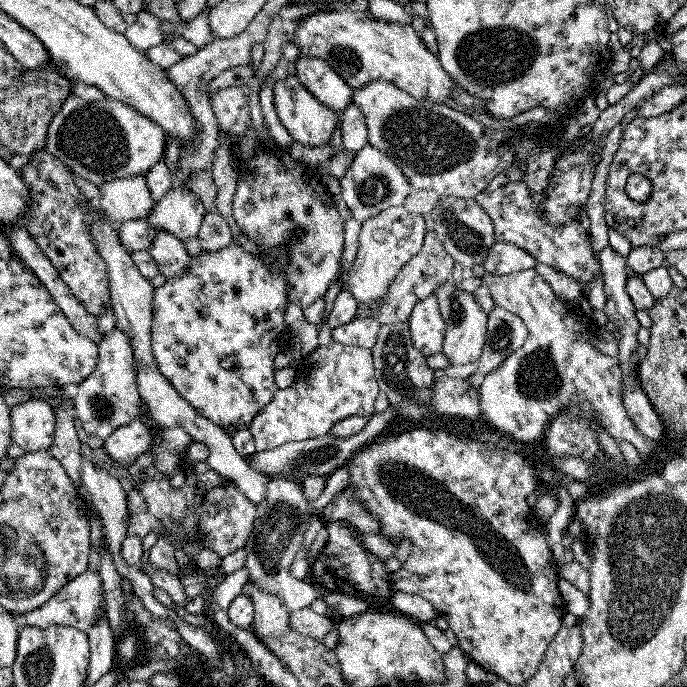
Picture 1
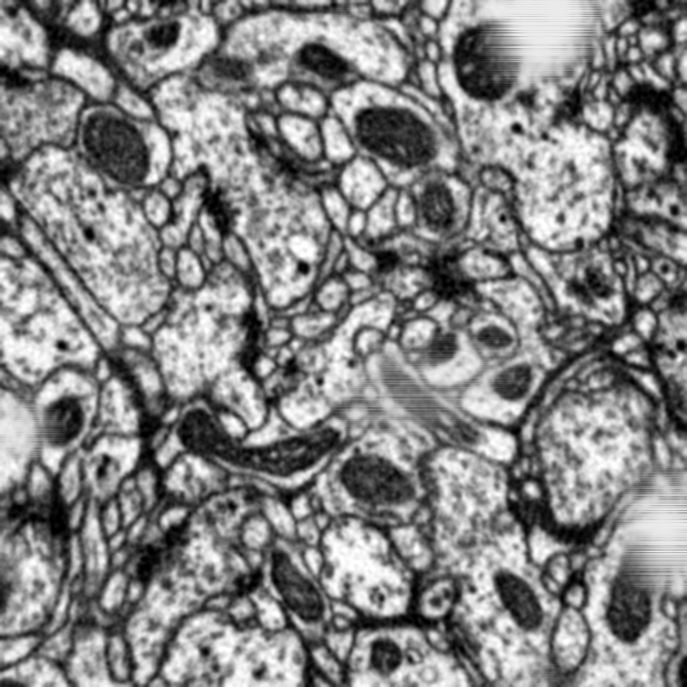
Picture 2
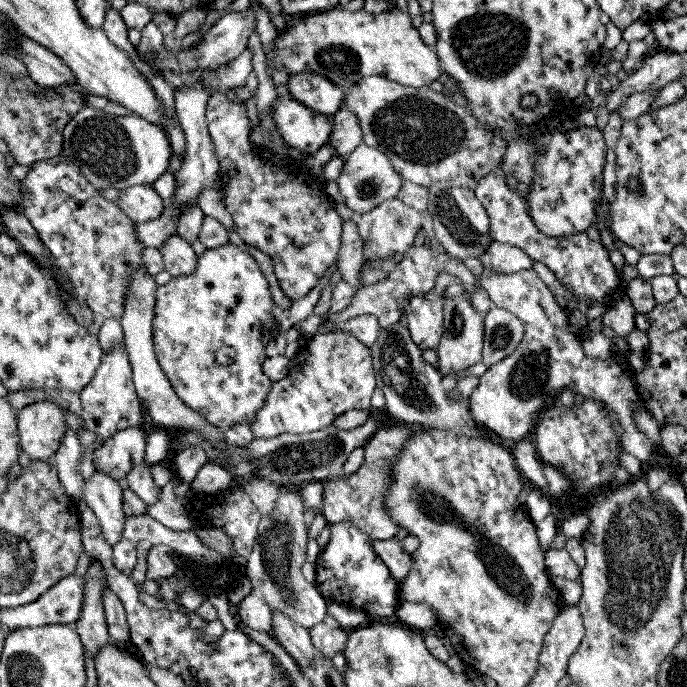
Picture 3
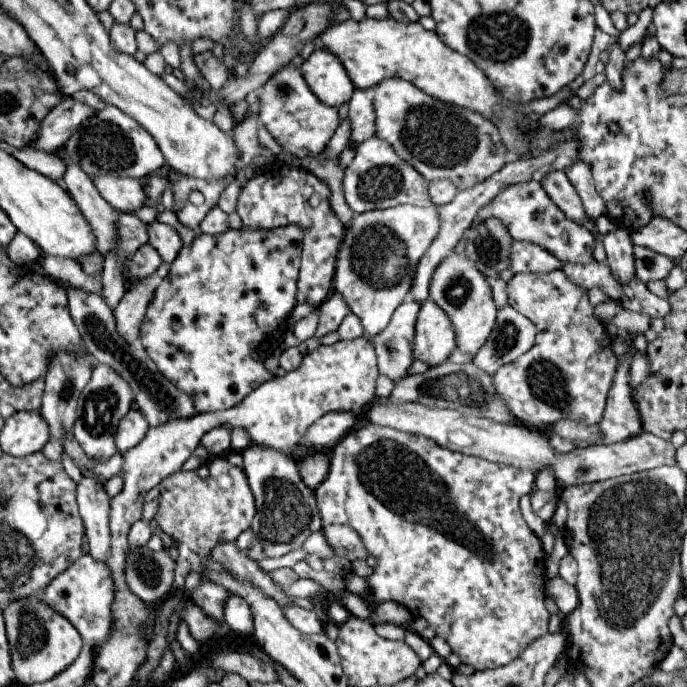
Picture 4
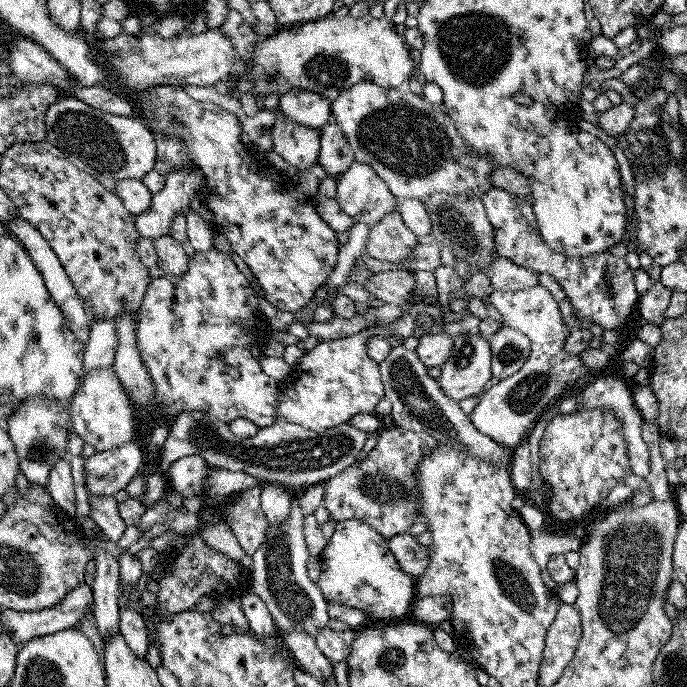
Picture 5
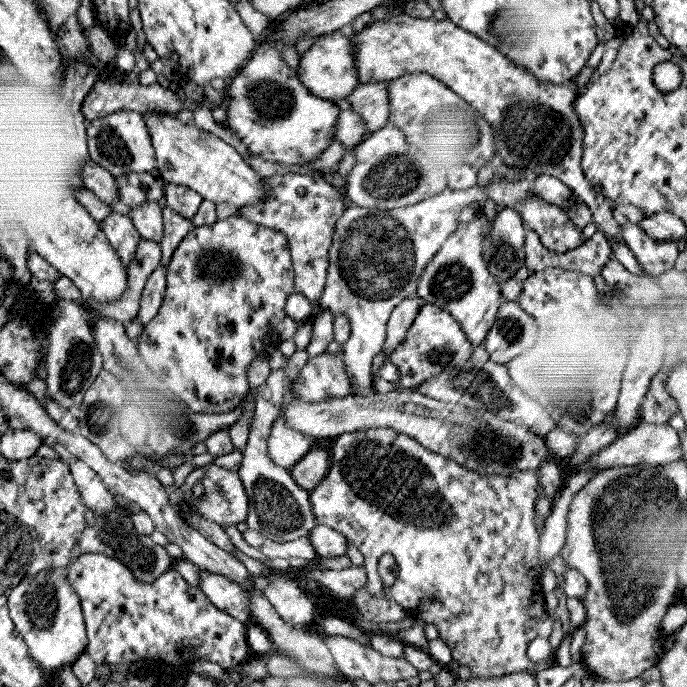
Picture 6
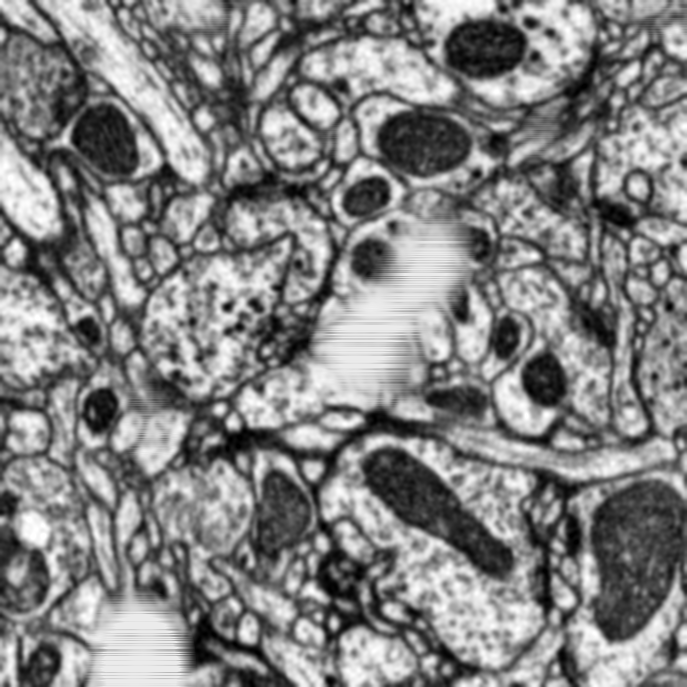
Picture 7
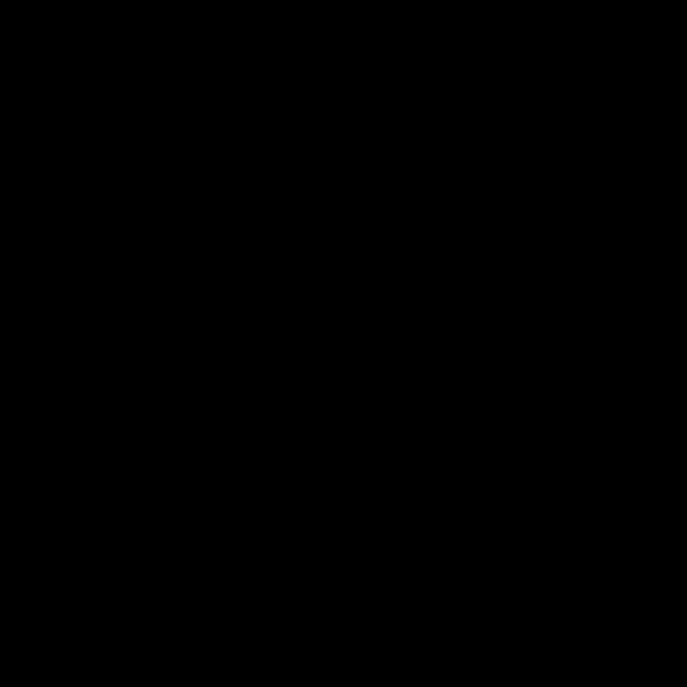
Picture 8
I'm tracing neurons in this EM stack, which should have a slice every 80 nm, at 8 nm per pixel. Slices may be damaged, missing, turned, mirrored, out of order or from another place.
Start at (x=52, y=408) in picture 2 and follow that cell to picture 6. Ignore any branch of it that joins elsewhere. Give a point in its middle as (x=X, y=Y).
(x=18, y=444)

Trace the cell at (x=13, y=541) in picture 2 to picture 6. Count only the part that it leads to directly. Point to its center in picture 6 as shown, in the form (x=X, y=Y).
(x=24, y=516)

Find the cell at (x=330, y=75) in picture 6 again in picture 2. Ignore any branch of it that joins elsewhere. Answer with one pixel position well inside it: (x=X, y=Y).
(x=306, y=102)

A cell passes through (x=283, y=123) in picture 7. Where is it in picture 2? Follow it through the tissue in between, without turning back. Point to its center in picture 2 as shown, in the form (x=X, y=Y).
(x=301, y=136)

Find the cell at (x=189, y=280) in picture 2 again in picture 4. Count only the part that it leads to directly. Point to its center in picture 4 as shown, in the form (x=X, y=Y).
(x=162, y=237)

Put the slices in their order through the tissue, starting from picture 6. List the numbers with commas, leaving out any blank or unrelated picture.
6, 4, 7, 1, 3, 5, 2

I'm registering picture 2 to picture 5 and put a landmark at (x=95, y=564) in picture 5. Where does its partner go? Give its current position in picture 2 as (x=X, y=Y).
(x=80, y=573)

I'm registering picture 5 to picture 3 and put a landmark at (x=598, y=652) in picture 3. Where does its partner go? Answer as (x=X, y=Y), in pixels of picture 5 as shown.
(x=588, y=654)

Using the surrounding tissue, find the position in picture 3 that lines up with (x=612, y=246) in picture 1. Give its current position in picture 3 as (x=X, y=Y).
(x=618, y=250)

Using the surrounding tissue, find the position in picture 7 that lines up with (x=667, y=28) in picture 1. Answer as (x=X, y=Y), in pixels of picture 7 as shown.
(x=656, y=25)

